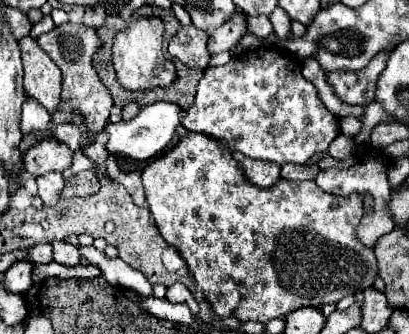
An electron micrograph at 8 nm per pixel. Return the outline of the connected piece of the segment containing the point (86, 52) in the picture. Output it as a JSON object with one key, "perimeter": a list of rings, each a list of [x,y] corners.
{"perimeter":[[[62,23],[60,27],[54,27],[52,31],[40,35],[38,45],[50,55],[50,59],[62,71],[62,105],[58,105],[58,109],[52,113],[52,123],[70,123],[72,113],[74,113],[86,121],[86,127],[92,133],[102,131],[108,123],[108,115],[110,115],[110,109],[114,103],[112,103],[108,89],[102,85],[98,73],[92,65],[92,55],[100,47],[98,33],[86,25]]]}

